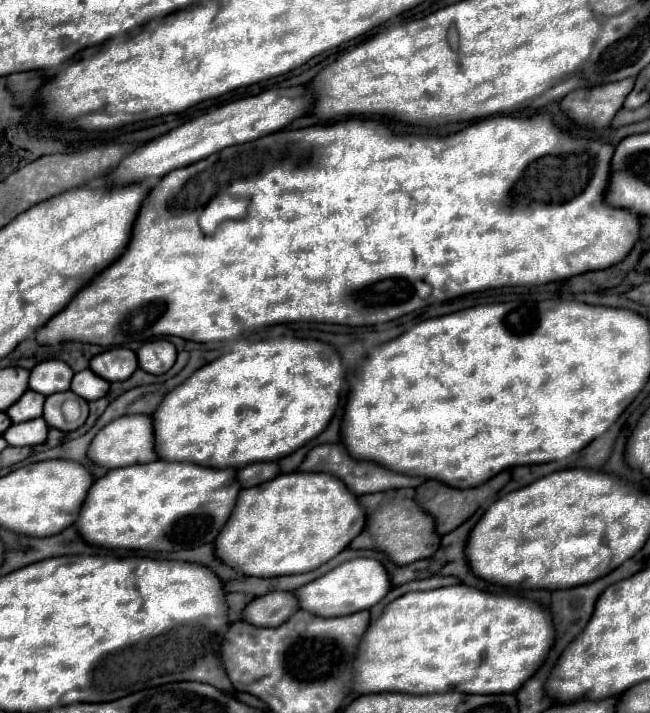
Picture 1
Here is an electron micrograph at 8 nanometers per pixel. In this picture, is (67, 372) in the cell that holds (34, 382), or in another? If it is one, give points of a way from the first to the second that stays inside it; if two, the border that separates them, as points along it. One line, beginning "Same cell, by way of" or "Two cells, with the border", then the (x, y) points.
Same cell, by way of (49, 382), (55, 369)

